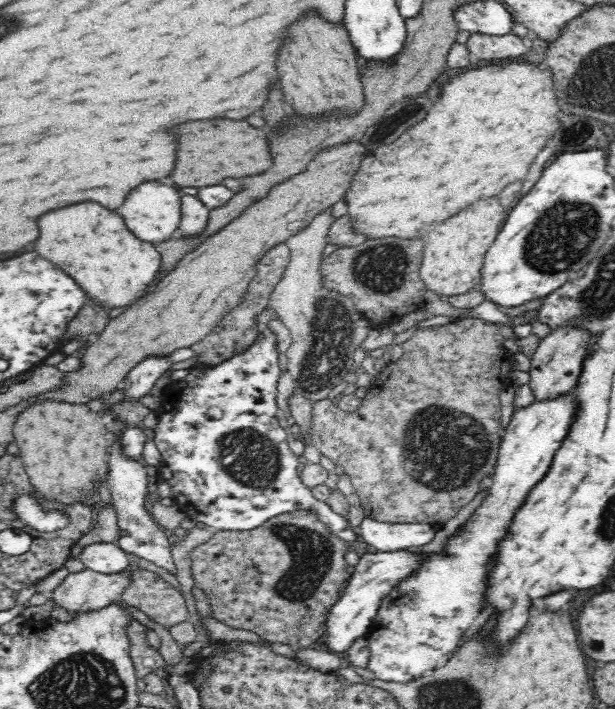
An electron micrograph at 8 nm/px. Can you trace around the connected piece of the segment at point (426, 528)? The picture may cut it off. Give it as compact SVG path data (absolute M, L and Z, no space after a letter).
M364 517L357 529L367 542L382 552L394 552L402 548L418 548L434 540L436 530L426 523L378 522Z

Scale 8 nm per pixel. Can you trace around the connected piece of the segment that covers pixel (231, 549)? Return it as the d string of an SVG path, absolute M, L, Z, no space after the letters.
M297 510L269 518L264 524L252 530L218 531L206 542L192 548L188 556L192 561L192 575L194 576L195 587L200 588L200 590L208 596L214 619L232 628L255 632L258 636L265 638L269 642L282 642L282 644L288 644L292 648L303 649L304 647L313 645L320 636L324 636L325 634L326 614L329 614L329 609L337 602L338 598L340 598L340 590L342 590L344 584L347 584L351 576L350 572L348 572L349 564L346 563L346 559L344 559L349 547L350 544L343 541L339 536L336 536L336 534L329 529L329 526L326 526L318 519L318 515L316 515L313 510Z

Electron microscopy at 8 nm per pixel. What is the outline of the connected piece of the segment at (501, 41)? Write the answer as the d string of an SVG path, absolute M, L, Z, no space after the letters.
M513 32L502 34L502 36L471 33L465 45L469 52L476 54L482 60L510 60L530 50L522 43L522 37Z

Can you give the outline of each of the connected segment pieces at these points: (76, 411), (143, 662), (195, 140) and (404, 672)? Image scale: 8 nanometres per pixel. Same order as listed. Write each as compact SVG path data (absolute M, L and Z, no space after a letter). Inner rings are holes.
M42 402L42 406L30 406L26 414L18 416L14 424L14 438L18 444L25 471L34 485L37 495L62 502L77 503L86 500L96 488L98 480L108 474L110 440L109 432L102 423L102 416L92 406L70 402ZM42 432L42 434L36 434Z
M131 619L126 626L126 635L128 635L130 641L130 659L132 659L134 665L136 678L141 680L152 672L163 673L164 669L162 655L150 647L146 641L146 635L144 635L146 629L147 627L136 619Z
M210 120L210 122L190 122L182 126L182 150L178 150L178 166L170 180L178 186L210 186L220 184L224 178L244 178L260 174L272 166L268 152L266 132L252 128L246 122L236 120Z
M564 395L558 400L532 402L514 410L510 426L503 434L498 460L488 480L488 492L482 503L448 538L442 552L422 554L418 570L410 576L404 576L404 580L400 578L396 586L386 592L386 596L382 594L378 612L364 635L370 651L367 668L376 678L384 682L406 683L420 678L426 670L442 668L448 662L448 656L452 656L454 648L458 646L458 638L462 638L462 630L472 626L472 622L478 618L478 594L482 594L482 574L486 574L486 560L491 561L495 544L501 541L500 534L504 534L502 538L506 536L515 512L525 503L531 488L547 473L555 452L568 437L574 414L577 414L577 402Z

